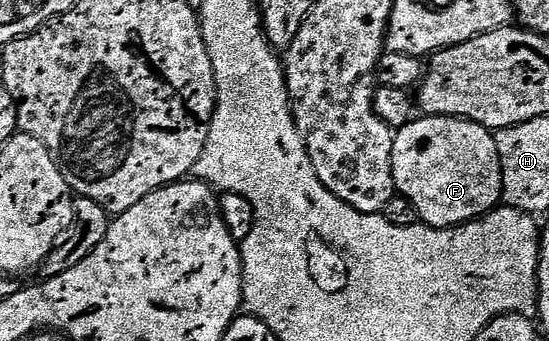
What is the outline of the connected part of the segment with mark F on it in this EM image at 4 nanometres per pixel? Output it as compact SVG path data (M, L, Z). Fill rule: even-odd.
M415 116L407 125L397 126L392 143L392 175L395 190L409 201L417 220L434 229L449 229L481 218L502 201L502 168L493 132L465 117Z

